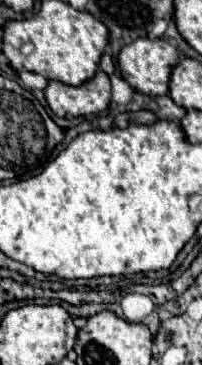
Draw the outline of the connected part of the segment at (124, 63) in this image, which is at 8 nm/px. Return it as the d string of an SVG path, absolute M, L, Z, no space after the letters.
M137 39L133 43L129 43L127 47L121 49L119 53L119 69L125 81L129 81L129 85L133 85L133 89L137 93L145 93L145 95L165 95L169 91L169 79L171 79L171 71L173 67L179 63L179 49L169 43L167 39Z

